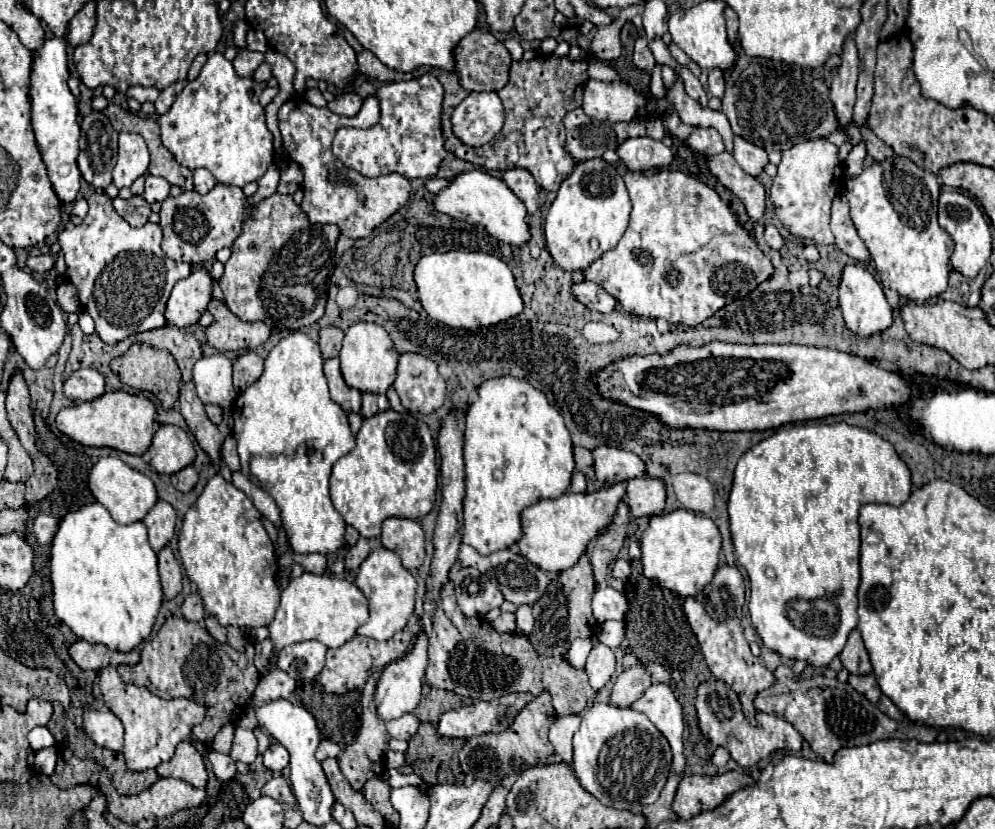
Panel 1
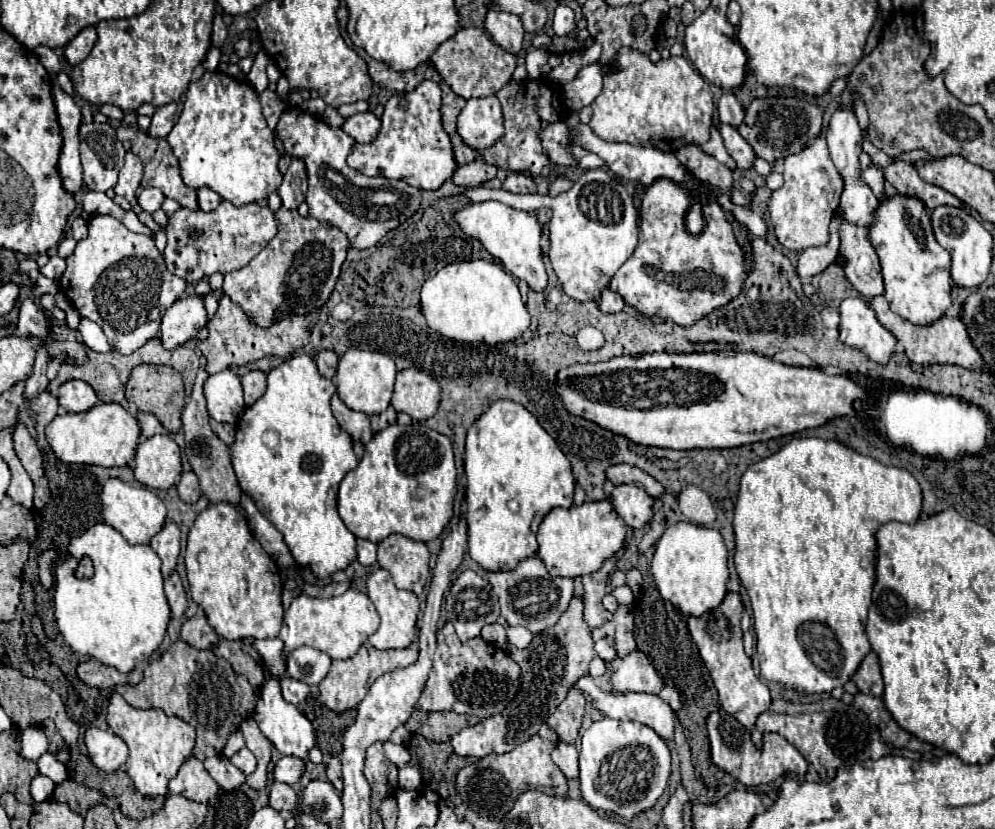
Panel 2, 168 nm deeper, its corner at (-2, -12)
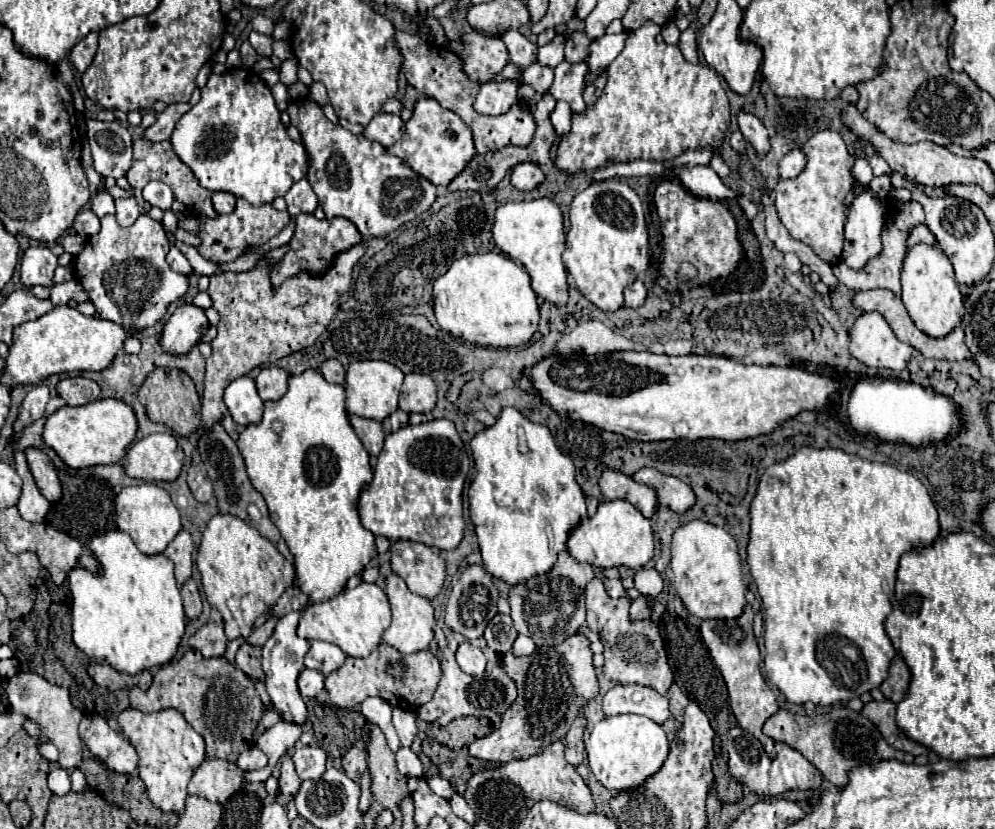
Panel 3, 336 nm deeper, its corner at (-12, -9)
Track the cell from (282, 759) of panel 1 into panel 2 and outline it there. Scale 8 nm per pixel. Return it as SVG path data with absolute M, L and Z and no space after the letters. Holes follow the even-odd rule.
M282 756L278 762L276 762L276 768L274 768L274 778L278 782L286 782L286 784L296 784L302 774L306 770L306 762L302 758L294 758L294 756Z

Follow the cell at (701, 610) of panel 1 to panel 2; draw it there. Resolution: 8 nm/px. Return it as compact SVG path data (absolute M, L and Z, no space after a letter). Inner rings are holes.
M728 592L724 602L718 606L718 610L706 612L700 618L688 620L688 630L700 650L700 656L714 680L714 686L720 696L722 710L730 716L734 716L742 726L752 730L752 742L762 748L762 734L756 730L754 722L756 718L768 710L770 706L770 692L768 686L758 680L758 676L752 670L752 660L746 656L742 646L742 630L740 630L740 614L744 606L740 602L740 596L734 592Z

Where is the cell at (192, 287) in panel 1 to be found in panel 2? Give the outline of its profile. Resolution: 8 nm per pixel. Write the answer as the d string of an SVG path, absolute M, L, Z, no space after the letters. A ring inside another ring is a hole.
M190 296L180 298L174 302L160 324L160 342L166 350L176 350L190 338L198 334L200 328L204 328L208 322L204 298L202 296Z

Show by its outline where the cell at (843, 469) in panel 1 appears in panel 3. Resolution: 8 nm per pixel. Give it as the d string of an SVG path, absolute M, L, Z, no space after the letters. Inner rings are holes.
M802 447L788 459L770 465L760 477L756 497L750 503L750 543L748 543L748 557L746 557L750 565L750 573L758 585L758 593L762 597L762 607L764 607L764 645L766 648L764 671L770 683L776 685L786 695L786 699L792 703L812 701L816 705L846 703L852 697L860 697L862 693L878 687L884 681L884 675L888 675L888 663L892 655L896 655L896 649L892 647L882 623L886 615L892 611L890 597L894 593L898 559L904 551L912 547L932 543L932 539L936 539L938 533L940 533L938 513L932 503L932 497L928 489L922 485L922 481L908 471L900 471L884 463L874 463L858 455L844 453L842 449L836 449L836 447L824 447L824 449Z

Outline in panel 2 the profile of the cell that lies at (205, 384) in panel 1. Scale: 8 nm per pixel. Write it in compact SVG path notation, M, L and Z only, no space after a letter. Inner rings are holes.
M232 370L208 376L204 382L204 396L208 402L208 412L216 422L236 424L244 414L244 396L240 378Z

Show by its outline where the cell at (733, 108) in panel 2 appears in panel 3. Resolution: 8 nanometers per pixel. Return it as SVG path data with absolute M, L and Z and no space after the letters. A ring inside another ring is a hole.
M744 109L738 111L736 119L738 119L738 125L740 125L742 135L746 137L746 141L750 141L754 145L756 153L758 155L768 153L770 145L768 145L768 131L766 131L764 123L756 115L752 115L752 113L744 111Z

